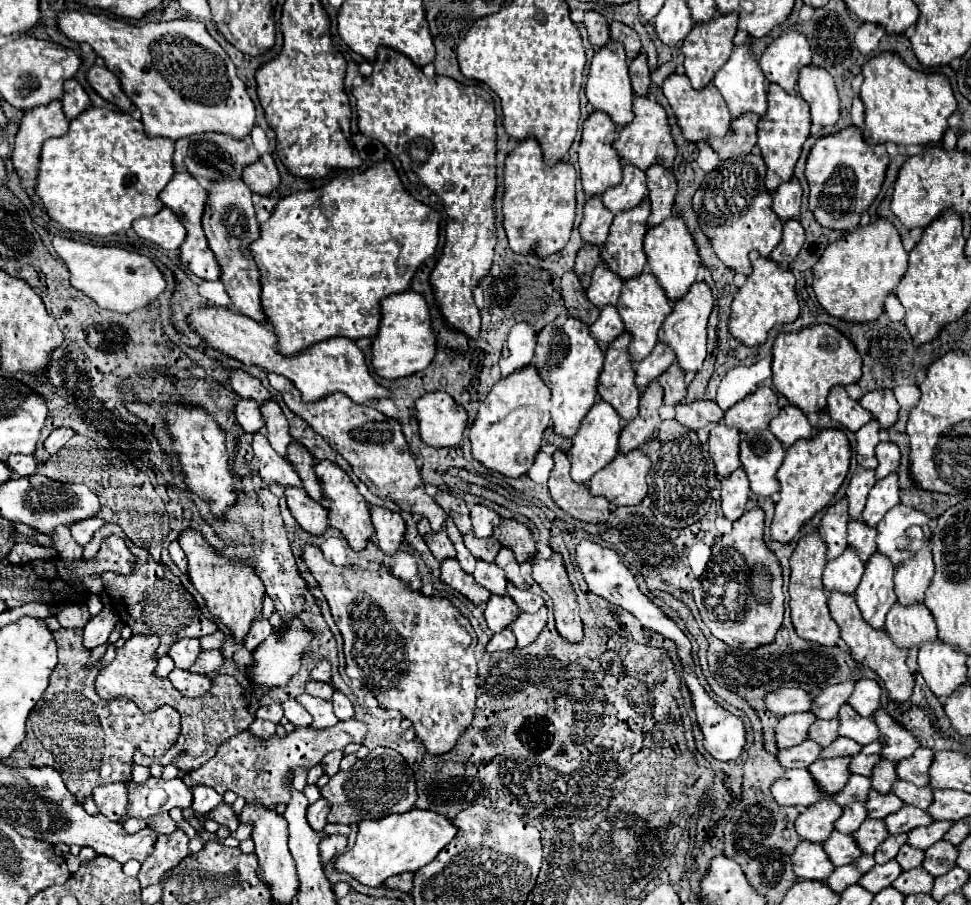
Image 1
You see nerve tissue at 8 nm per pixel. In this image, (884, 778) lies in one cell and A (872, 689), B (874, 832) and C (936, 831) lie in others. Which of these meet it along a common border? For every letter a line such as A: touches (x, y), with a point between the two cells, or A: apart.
A: apart
B: apart
C: apart

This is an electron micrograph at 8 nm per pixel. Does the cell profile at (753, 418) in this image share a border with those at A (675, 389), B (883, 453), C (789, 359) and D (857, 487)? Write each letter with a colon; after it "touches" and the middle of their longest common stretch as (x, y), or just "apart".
A: apart
B: apart
C: touches (774, 389)
D: apart

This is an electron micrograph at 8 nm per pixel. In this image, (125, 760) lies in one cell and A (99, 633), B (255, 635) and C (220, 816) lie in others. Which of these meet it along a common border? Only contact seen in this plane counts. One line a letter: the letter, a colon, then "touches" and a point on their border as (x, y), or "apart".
A: touches (82, 640)
B: apart
C: apart

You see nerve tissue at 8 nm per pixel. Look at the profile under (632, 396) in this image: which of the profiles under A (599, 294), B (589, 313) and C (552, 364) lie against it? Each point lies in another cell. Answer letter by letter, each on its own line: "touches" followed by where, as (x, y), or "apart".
A: apart
B: apart
C: touches (600, 373)

